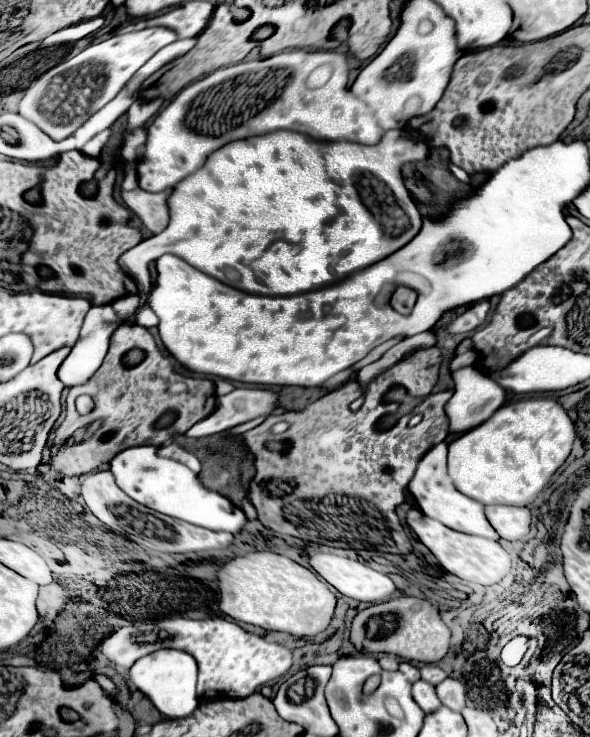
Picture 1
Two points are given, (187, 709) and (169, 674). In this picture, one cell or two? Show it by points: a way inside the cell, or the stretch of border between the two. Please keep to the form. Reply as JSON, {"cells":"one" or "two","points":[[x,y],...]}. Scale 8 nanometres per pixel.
{"cells":"one","points":[[178,692]]}

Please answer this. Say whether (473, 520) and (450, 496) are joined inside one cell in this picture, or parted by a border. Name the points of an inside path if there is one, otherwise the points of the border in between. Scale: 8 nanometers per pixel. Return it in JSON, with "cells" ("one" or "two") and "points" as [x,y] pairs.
{"cells":"one","points":[[466,519]]}

